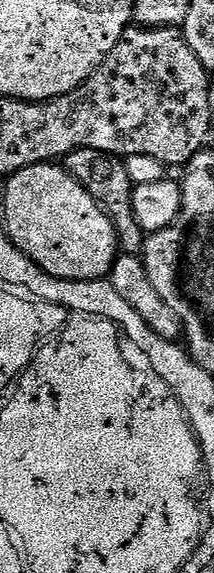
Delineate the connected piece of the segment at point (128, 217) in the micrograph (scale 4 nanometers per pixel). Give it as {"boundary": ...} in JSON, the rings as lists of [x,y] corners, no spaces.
{"boundary":[[[77,149],[66,156],[64,167],[70,172],[72,179],[76,179],[76,183],[80,183],[80,187],[84,187],[84,191],[88,191],[88,195],[92,195],[92,199],[96,199],[96,203],[110,216],[121,252],[126,255],[141,254],[146,248],[147,234],[143,233],[140,223],[136,223],[136,215],[132,211],[135,186],[132,179],[128,179],[125,160],[104,151]]]}

